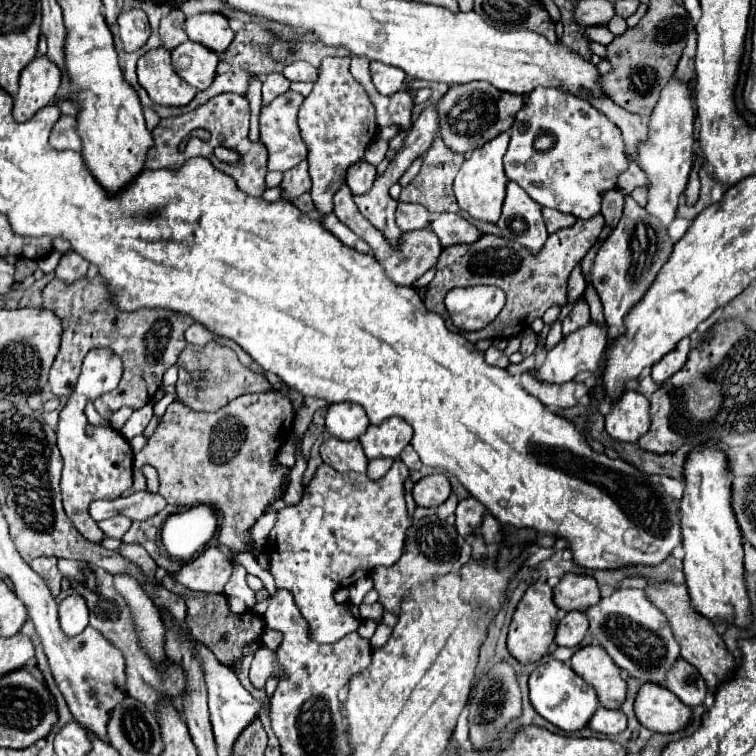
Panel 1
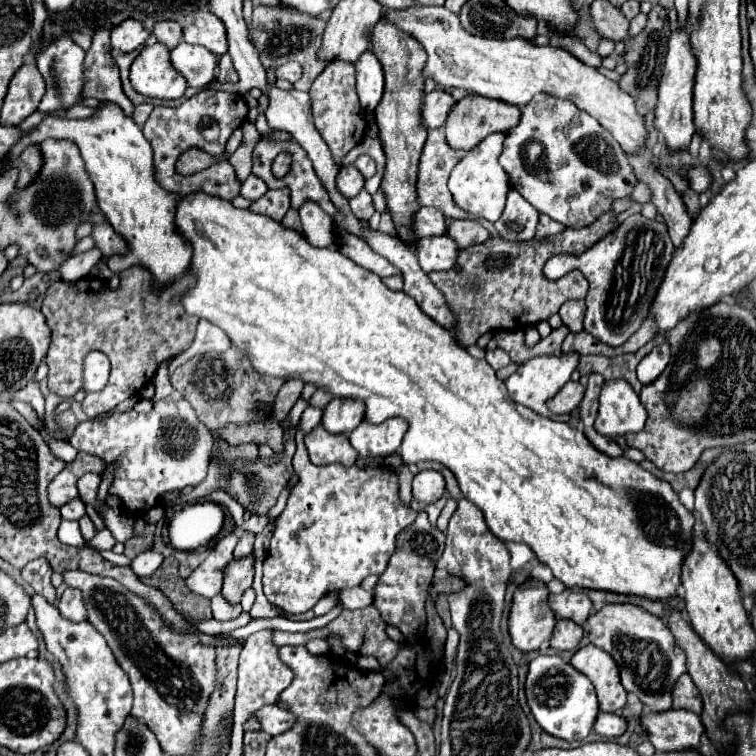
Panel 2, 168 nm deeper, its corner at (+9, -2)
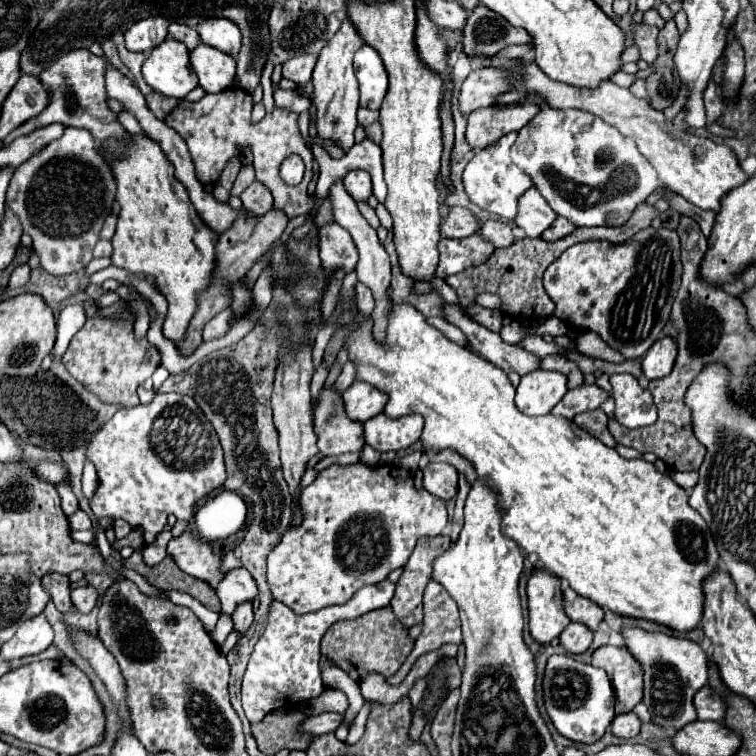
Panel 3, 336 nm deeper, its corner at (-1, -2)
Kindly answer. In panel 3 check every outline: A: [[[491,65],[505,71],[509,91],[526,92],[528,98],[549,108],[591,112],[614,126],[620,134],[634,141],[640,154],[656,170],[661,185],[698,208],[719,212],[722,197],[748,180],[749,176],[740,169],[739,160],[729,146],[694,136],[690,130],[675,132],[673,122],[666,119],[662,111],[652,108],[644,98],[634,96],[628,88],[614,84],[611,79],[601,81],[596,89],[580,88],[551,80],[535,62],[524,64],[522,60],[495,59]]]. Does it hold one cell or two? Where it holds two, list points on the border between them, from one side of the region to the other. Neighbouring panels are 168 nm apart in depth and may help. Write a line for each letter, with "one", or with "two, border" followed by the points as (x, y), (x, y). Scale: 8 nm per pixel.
A: one

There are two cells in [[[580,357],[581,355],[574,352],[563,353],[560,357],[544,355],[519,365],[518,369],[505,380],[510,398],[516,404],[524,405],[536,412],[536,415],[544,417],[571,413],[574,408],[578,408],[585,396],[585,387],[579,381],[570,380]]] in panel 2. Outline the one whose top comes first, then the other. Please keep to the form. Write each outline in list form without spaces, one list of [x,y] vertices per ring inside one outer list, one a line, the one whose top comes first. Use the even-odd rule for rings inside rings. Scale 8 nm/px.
[[[574,352],[563,353],[560,357],[544,355],[532,358],[528,363],[519,365],[518,369],[505,380],[510,398],[516,404],[524,405],[529,410],[533,410],[536,415],[549,417],[551,413],[547,408],[547,401],[568,383],[570,376],[576,371],[580,357],[581,355]]]
[[[569,380],[555,396],[547,401],[551,414],[563,415],[578,408],[585,396],[585,387],[580,382]]]

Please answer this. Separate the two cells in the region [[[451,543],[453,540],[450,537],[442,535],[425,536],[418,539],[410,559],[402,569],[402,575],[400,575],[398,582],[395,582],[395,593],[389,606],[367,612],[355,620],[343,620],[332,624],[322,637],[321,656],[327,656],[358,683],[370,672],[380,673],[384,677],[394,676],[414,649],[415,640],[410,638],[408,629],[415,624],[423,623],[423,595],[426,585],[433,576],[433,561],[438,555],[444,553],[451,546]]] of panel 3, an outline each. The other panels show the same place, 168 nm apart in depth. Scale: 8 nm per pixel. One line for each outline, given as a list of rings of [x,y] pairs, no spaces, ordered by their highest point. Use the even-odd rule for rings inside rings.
[[[442,535],[425,536],[417,540],[410,559],[402,569],[402,575],[400,575],[398,582],[395,582],[395,593],[389,604],[396,618],[405,628],[410,629],[415,624],[423,623],[423,595],[426,585],[433,576],[433,561],[438,555],[444,553],[451,546],[451,543],[453,540],[450,537]]]
[[[385,606],[385,608],[367,612],[367,614],[355,620],[343,620],[332,624],[324,633],[324,637],[322,637],[321,656],[327,656],[329,660],[340,666],[354,681],[359,683],[370,672],[380,673],[384,677],[394,676],[409,657],[414,645],[415,640],[410,638],[408,629],[396,618],[392,607]]]

